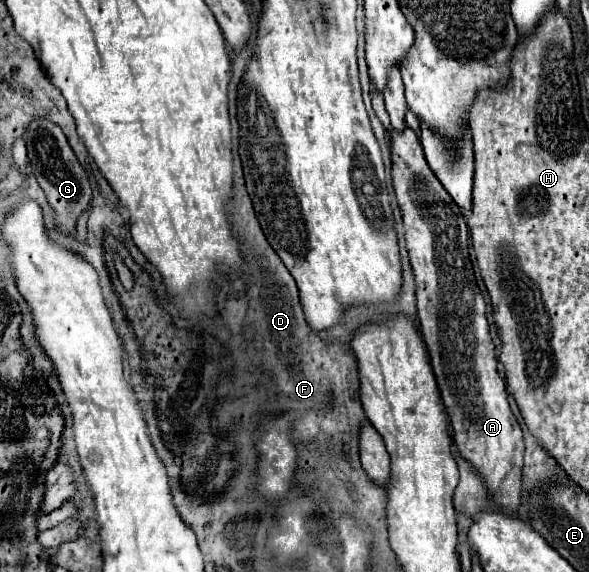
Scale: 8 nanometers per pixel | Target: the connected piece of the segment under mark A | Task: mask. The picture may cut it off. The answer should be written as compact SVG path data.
M405 127L403 133L393 131L391 135L391 155L393 155L393 189L397 203L403 215L403 229L407 251L411 259L411 267L417 281L417 315L419 315L419 329L423 341L429 351L431 367L441 391L441 399L447 409L447 417L453 427L453 439L459 453L481 473L487 481L487 487L493 491L495 503L501 505L501 511L513 513L519 505L521 493L521 467L523 467L523 433L519 429L517 419L513 417L507 401L505 381L497 371L495 359L495 345L489 337L489 325L485 317L485 301L475 283L473 267L469 261L469 229L461 215L461 209L437 181L435 173L429 169L421 143L417 135Z

